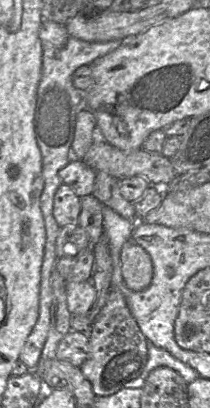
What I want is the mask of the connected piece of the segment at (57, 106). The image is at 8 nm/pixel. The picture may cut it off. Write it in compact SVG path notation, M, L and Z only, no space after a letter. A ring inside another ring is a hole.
M69 37L62 47L44 43L42 72L37 88L36 108L34 115L34 132L42 156L42 174L44 189L40 198L41 211L46 229L46 242L41 279L48 279L57 259L55 254L56 240L60 226L53 213L54 197L62 181L59 171L71 161L71 145L74 139L78 106L83 99L83 92L73 86L73 73L81 66L91 65L97 59L114 51L123 44L123 41L112 40L107 42L87 42L74 37Z

